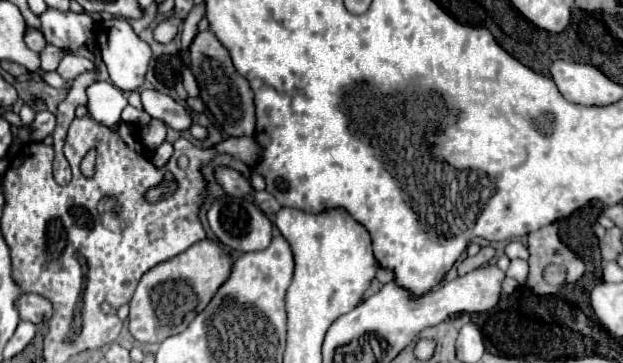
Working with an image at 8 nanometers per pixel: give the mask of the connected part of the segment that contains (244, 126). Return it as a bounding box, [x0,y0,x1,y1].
[189,31,255,137]

